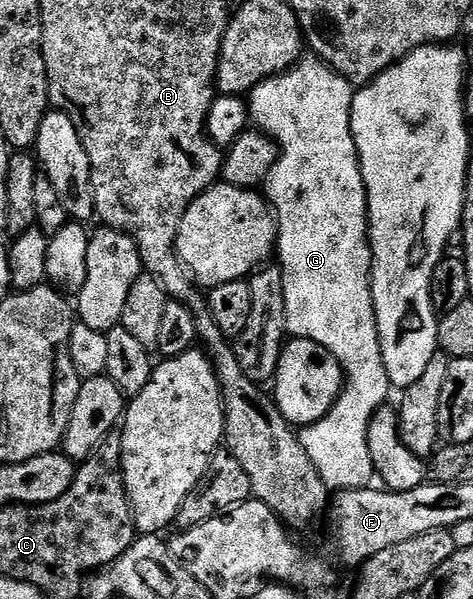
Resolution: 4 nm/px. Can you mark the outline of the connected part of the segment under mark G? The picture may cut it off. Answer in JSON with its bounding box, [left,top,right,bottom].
[249,54,388,492]

